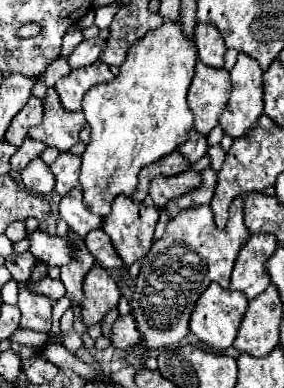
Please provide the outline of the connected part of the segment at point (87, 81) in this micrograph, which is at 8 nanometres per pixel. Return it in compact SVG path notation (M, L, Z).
M99 61L99 65L93 63L87 67L73 69L69 75L59 79L59 83L55 85L55 91L59 93L61 105L67 111L79 111L83 95L91 87L101 85L101 83L111 83L111 81L113 81L113 73L109 71L109 65Z

